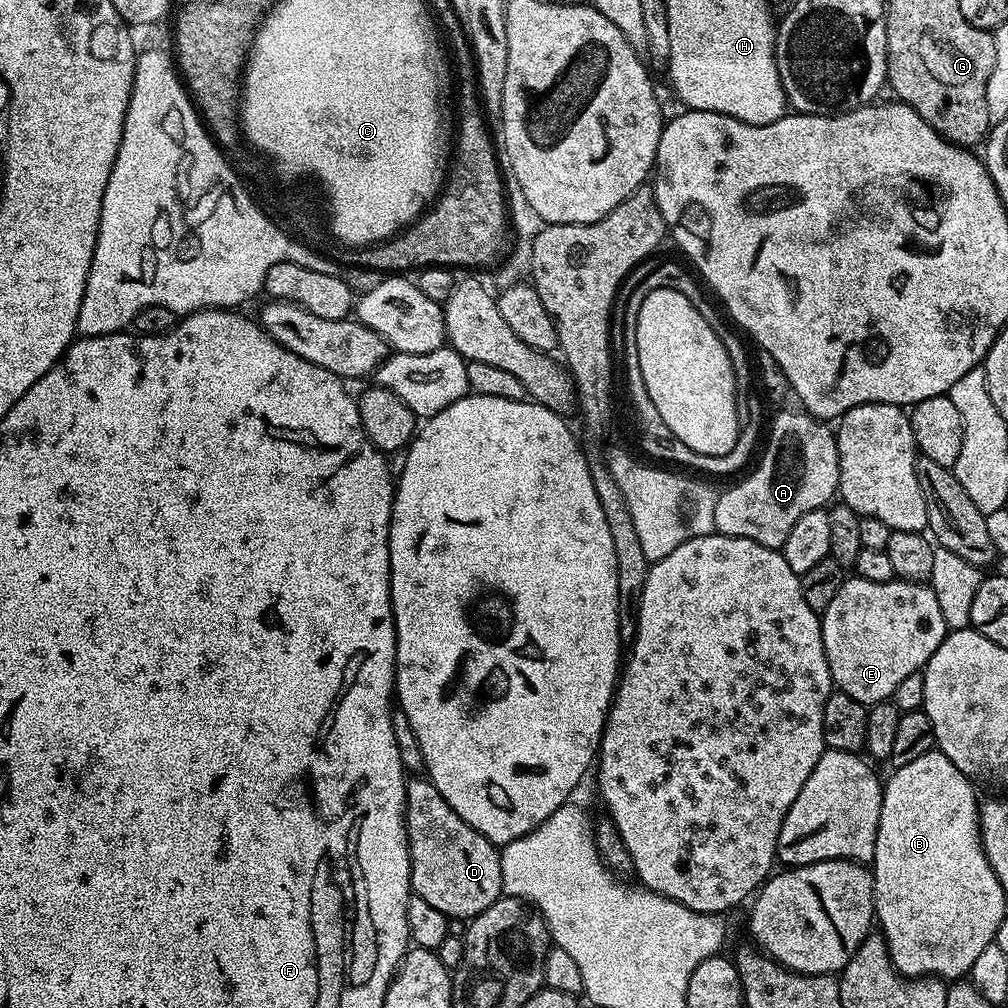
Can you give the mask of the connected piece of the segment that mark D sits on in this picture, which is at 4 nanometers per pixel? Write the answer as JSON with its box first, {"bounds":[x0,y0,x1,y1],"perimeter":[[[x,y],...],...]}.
{"bounds":[404,778,503,921],"perimeter":[[[412,778],[405,783],[404,789],[404,824],[408,828],[413,893],[426,898],[430,906],[442,910],[442,914],[451,919],[471,921],[503,893],[500,848],[462,822],[431,780]]]}

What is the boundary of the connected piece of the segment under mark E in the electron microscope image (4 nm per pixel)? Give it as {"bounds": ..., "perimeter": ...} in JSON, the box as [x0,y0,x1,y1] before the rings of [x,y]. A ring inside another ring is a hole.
{"bounds":[820,578,950,706],"perimeter":[[[899,578],[890,582],[845,579],[834,602],[826,606],[820,629],[833,685],[865,706],[895,697],[899,684],[923,669],[950,631],[932,587]]]}

